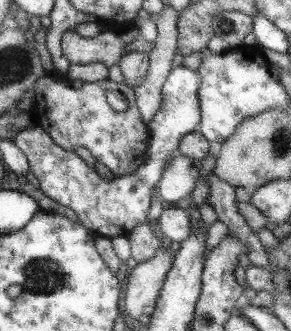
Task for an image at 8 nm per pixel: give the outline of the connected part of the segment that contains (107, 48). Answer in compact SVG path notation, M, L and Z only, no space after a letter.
M133 25L125 32L113 32L105 27L94 38L83 37L75 31L67 31L61 39L63 56L73 64L103 63L107 69L119 64L125 55L125 47L138 40L140 31Z

